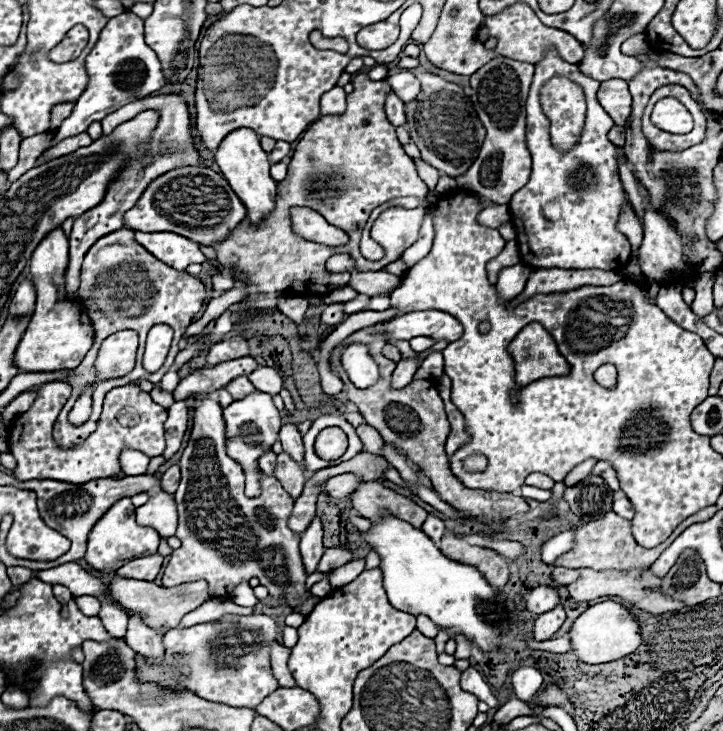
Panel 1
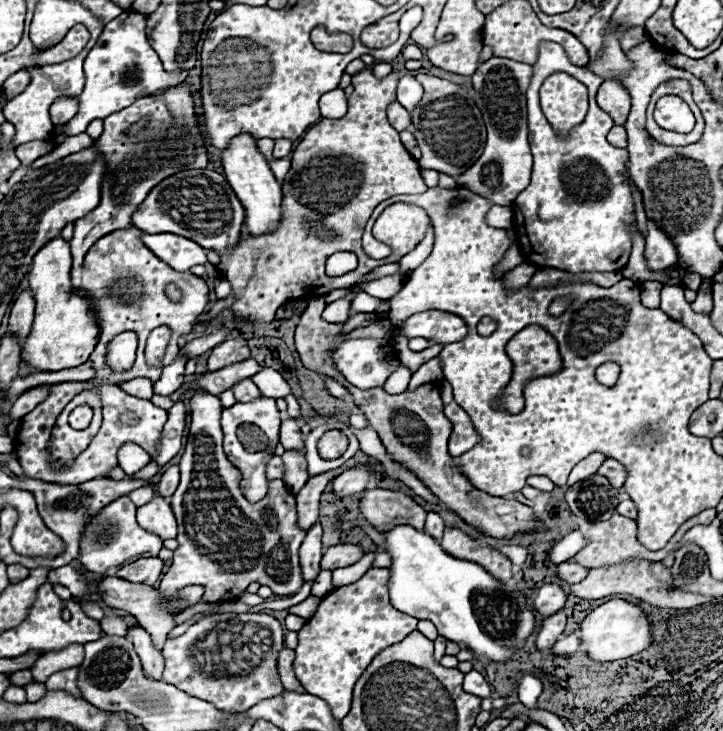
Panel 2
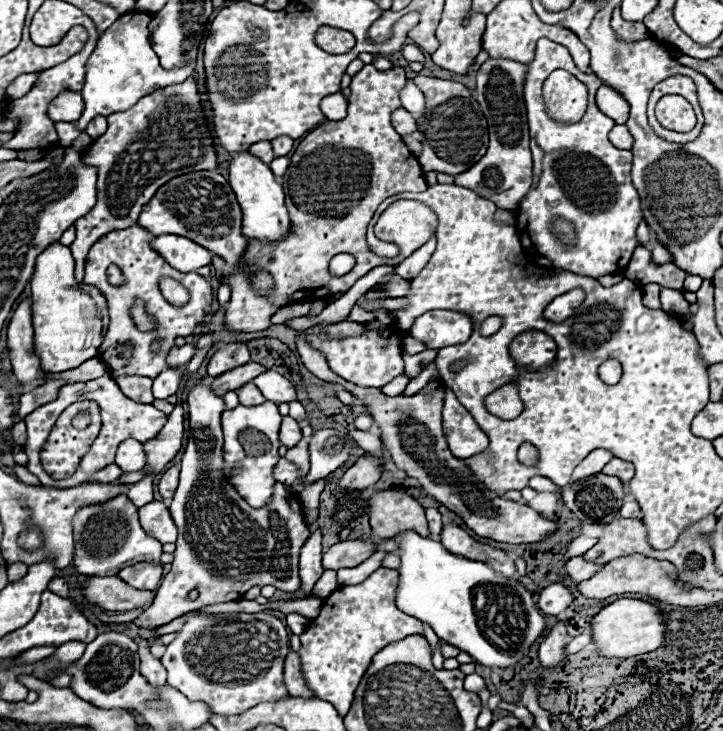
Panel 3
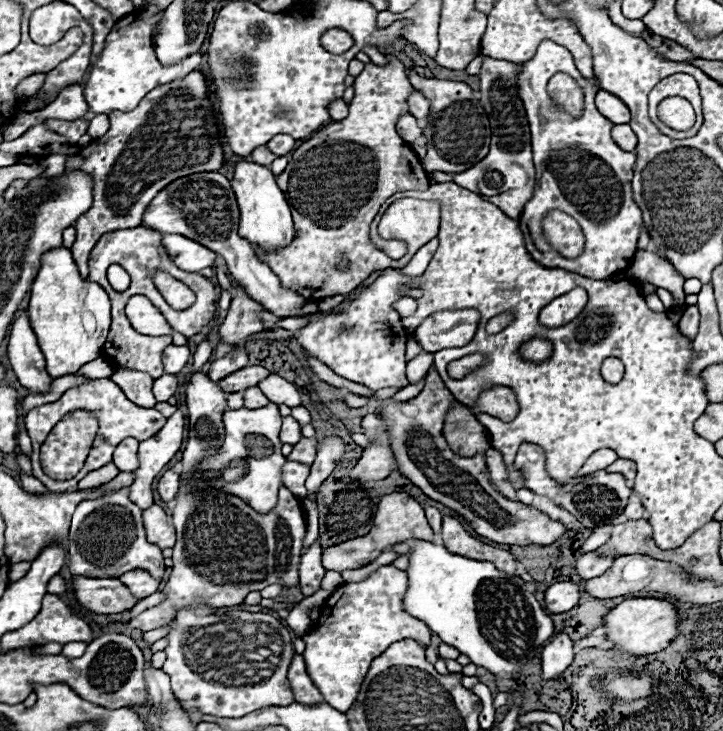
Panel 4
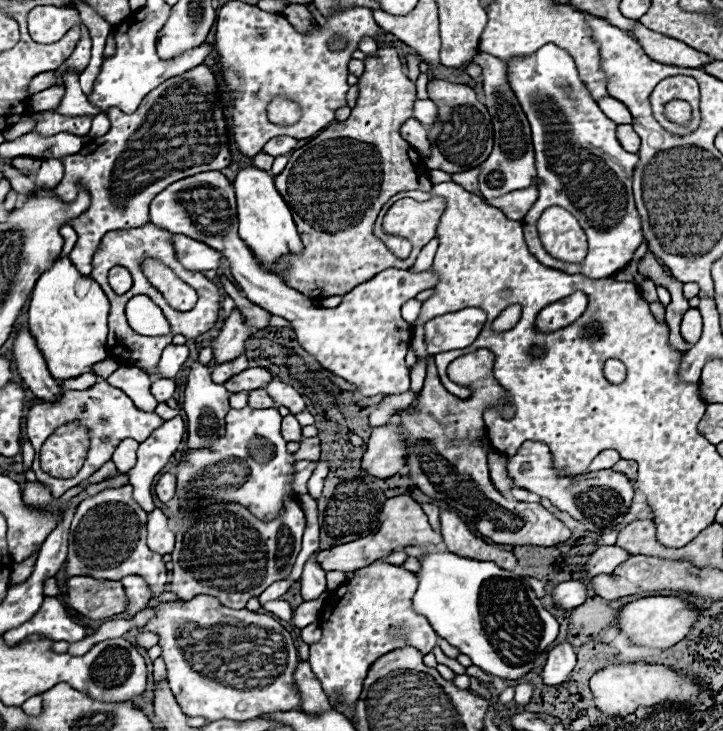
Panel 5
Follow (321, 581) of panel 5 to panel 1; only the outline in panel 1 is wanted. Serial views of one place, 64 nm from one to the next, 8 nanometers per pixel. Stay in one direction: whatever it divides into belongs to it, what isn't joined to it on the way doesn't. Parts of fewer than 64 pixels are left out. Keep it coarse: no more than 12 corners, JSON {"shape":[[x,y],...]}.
{"shape":[[314,516],[302,532],[300,552],[308,574],[324,554],[322,524]]}

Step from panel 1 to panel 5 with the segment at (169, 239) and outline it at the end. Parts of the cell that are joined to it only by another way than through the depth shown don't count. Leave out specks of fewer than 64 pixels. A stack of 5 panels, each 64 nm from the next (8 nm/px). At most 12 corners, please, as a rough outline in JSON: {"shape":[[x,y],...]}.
{"shape":[[174,234],[176,258],[186,270],[216,270],[222,254],[204,242]]}

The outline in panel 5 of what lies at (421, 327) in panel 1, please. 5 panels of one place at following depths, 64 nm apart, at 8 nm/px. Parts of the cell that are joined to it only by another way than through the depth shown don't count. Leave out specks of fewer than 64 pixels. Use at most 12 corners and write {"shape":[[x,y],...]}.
{"shape":[[480,308],[424,324],[428,354],[466,348],[486,322]]}

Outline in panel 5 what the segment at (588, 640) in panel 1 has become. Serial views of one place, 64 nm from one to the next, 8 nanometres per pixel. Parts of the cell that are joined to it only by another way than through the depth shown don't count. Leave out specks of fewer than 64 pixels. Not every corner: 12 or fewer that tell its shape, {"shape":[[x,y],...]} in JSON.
{"shape":[[674,596],[628,602],[620,634],[642,648],[670,648],[698,618]]}

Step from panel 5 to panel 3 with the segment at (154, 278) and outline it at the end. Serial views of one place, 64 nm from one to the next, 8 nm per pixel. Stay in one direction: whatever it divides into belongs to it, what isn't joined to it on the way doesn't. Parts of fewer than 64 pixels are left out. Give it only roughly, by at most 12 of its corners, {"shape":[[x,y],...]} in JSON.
{"shape":[[161,278],[159,288],[174,306],[190,300],[188,290],[172,278]]}

